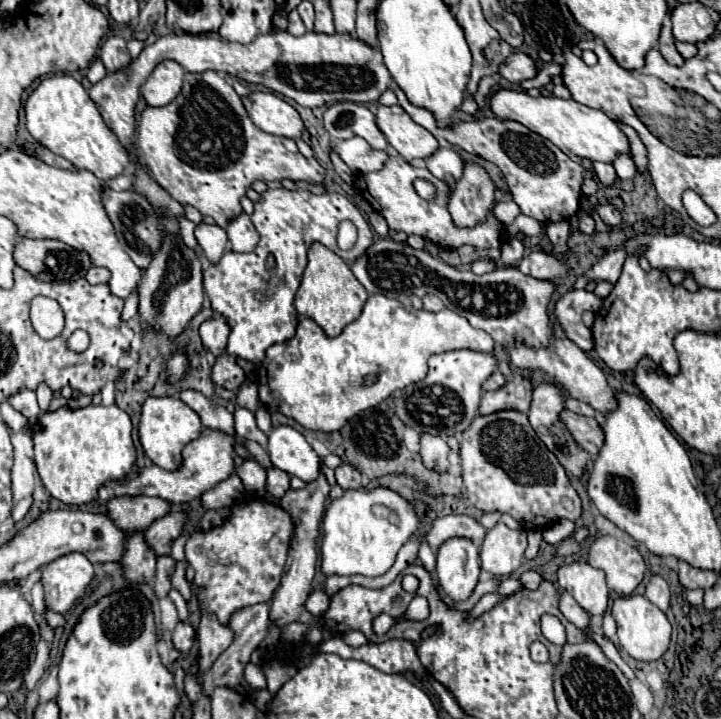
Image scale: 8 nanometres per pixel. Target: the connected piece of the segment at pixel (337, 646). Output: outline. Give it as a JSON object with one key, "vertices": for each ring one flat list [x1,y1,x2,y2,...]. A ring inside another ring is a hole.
{"vertices":[[340,637,328,639,322,643,322,653,336,653,344,659,360,659,378,667,386,673,404,673,412,671,426,677,426,671,418,659,416,647,406,639,388,639,382,643,366,643,362,647,350,647]]}

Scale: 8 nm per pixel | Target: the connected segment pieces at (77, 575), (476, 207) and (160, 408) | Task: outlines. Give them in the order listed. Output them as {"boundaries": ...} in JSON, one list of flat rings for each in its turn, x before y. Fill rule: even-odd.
{"boundaries":[[[78,553,64,555,42,569,46,605,50,611,66,613,86,593,94,577,94,565]],[[466,165,448,203,452,223,456,227,476,227,478,223,484,223,488,211,494,207,494,191,492,179,480,165]],[[148,397,146,403,142,405,142,417,138,425,140,443,144,447,146,457,166,471,176,471,182,465,182,447,198,439,200,433,202,433,200,417,184,401,176,397]]]}

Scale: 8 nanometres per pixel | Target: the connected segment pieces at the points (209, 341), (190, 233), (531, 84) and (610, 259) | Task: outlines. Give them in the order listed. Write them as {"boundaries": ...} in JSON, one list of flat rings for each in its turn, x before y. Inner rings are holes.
{"boundaries":[[[212,317,200,325,200,337,204,347,214,353,216,357,226,351,226,339,228,339,230,327,226,325,224,317]],[[180,217,178,221,180,221,180,229,182,229,184,243,186,243,188,247,196,249,196,247,198,247,198,241,196,241,196,237,194,237,194,229,196,229,196,225,194,225,192,221,188,221,186,217]],[[555,63,545,64,537,73,536,77,530,80,525,80,519,83,524,91,531,88,541,88,551,82,552,78,556,75,561,75,562,66]],[[620,249,620,251,614,251,614,253,608,253,604,255,598,263,594,263,588,271,584,271,576,283,574,283,574,289,584,289,590,281,608,281,608,283,616,283,618,277,620,277,620,267,626,259,626,253]]]}

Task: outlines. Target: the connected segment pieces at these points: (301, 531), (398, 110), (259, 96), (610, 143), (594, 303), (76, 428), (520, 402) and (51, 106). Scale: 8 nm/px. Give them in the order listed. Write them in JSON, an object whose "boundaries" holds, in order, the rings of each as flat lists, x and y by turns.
{"boundaries":[[[320,471,320,477,306,485,304,489,298,491,288,491,282,499,280,499,280,507,292,515,294,519,294,537,290,543,290,551,288,551,288,561,286,561,286,569,284,569,284,577,280,581,280,587,274,593,274,601,272,601,272,609,270,609,270,619,276,625,286,625,290,621,302,621,302,623,310,623,312,615,306,611,304,601,308,599,310,593,310,583,316,571,316,559,318,559,318,539,320,539,320,523,324,519,326,507,328,507,328,495,330,495,330,485,324,477,324,473]],[[378,107,376,125,384,133,386,141,406,159,426,159,438,149,438,141,430,131,420,127,410,119,410,115,400,107]],[[254,91,242,101,254,125,262,131,290,139,298,139,302,135,304,121,300,119,298,111,282,97,270,91]],[[502,89,496,95,492,95,492,103,490,105,492,105,492,111,494,111,496,117,500,117,500,119,514,119,514,121,526,125,534,133,550,139,554,145,558,145,570,157,580,157,580,159,590,159,590,161,602,161,602,163,614,163,614,159,618,155,632,157,632,153,630,153,630,141,624,135,624,131,618,127,616,121,612,121,604,111,590,109,586,105,580,105,580,103,572,101,572,99,564,101,564,99,558,99,558,97,530,97,524,91]],[[570,291,562,295,554,305,556,323,566,331,566,337,574,341,580,349,590,351,594,347,592,331,584,328,582,313,584,311,598,311,604,299,596,297,590,291]],[[88,405,74,411,70,411,68,407,60,407,58,411,42,413,38,419,44,425,44,431,34,433,34,461,44,487,54,499,66,505,88,505,98,497,98,489,102,485,106,485,108,481,126,479,134,473,136,449,132,443,132,421,126,411,120,411,120,407]],[[514,375,502,389,486,391,480,401,480,415,490,415,494,411,516,409,528,413,532,399,532,383,520,375]],[[52,75,42,79,40,85,30,93,24,111,26,129,30,135,52,153,68,159,76,169,92,171,96,177,108,181,124,173,126,165,130,163,128,153,102,121,98,107,72,75]]]}

